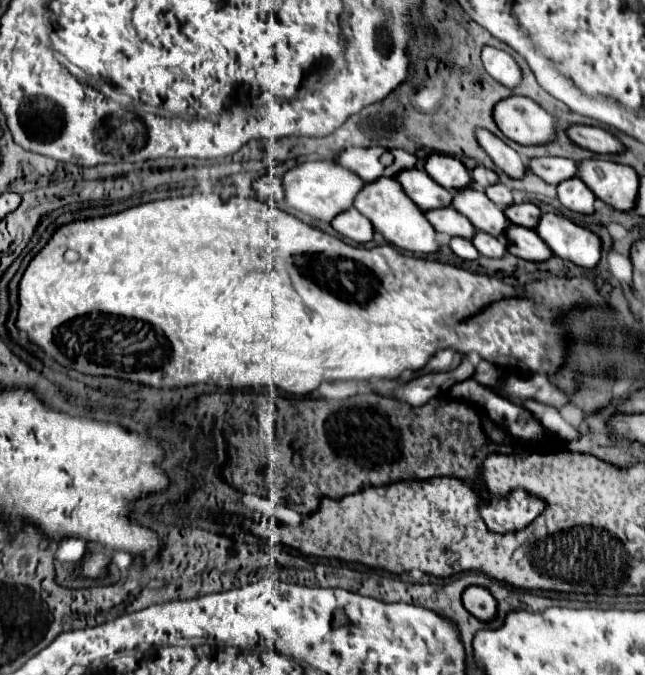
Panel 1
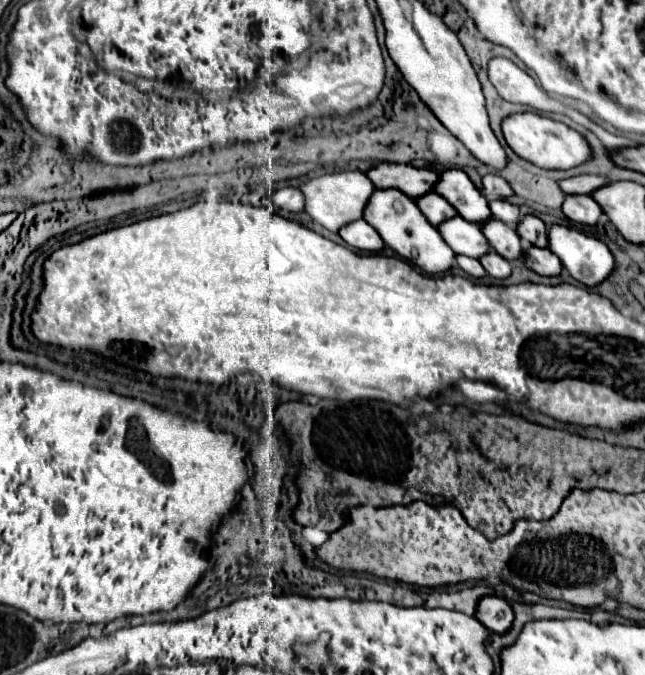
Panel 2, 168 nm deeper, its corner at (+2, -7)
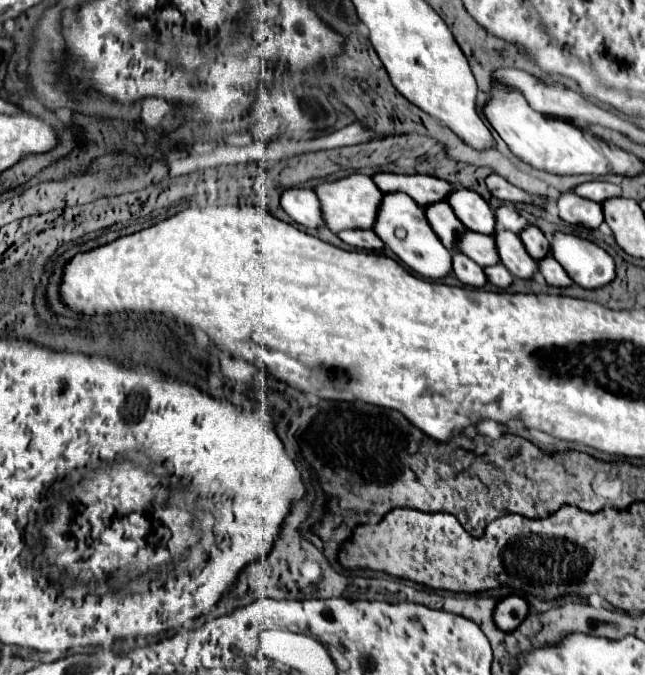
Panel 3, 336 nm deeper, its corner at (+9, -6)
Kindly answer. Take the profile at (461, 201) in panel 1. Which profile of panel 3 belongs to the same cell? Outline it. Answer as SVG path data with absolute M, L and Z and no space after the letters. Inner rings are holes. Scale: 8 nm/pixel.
M497 231L495 241L497 241L501 263L515 277L519 277L519 279L533 279L535 277L535 273L539 271L537 261L529 257L529 253L525 251L525 247L517 235L513 235L511 231Z

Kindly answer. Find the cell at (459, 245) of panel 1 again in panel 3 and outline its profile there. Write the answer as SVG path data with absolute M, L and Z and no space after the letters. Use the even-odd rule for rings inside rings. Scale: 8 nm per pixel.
M459 251L453 255L453 271L455 271L457 279L465 285L483 287L487 283L487 277L485 277L483 269L473 259L469 259L467 255L463 255Z

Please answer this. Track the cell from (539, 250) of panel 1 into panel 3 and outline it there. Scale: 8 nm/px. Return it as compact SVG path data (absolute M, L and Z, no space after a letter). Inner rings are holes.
M547 255L545 259L539 261L539 273L545 277L545 281L553 287L571 287L573 281L565 273L565 269L555 261L553 255Z

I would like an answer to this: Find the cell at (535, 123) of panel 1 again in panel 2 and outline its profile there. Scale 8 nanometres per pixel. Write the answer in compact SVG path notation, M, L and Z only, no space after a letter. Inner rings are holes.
M532 112L512 114L512 116L504 118L502 132L504 132L508 146L518 156L522 156L524 160L528 160L540 168L560 168L560 170L574 168L576 164L582 164L590 154L586 140L578 132L574 132L572 128L568 128L562 122L556 122L556 120L550 120L550 118L532 114Z

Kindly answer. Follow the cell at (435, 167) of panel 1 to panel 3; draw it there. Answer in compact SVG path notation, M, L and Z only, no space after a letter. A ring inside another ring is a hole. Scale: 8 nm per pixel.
M457 189L453 191L453 195L449 195L447 203L453 207L455 215L465 223L469 231L483 235L495 233L495 213L479 193L469 189Z

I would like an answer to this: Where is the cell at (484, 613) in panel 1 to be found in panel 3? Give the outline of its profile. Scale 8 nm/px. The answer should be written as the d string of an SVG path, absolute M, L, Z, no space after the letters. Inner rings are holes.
M511 595L511 597L505 597L503 601L499 601L495 607L495 613L493 613L495 623L503 631L517 629L527 615L529 615L529 603L527 603L527 599L517 597L517 595Z

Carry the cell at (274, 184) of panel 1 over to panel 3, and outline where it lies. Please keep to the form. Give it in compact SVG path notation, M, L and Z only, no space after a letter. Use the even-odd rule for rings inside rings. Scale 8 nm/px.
M289 189L281 195L283 211L299 225L307 229L319 229L325 225L321 203L313 189Z

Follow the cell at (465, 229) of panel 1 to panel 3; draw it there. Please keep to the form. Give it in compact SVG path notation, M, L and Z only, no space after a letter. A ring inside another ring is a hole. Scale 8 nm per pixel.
M467 231L461 237L461 243L457 249L467 257L471 257L481 267L489 267L501 261L493 235L477 235L473 231Z

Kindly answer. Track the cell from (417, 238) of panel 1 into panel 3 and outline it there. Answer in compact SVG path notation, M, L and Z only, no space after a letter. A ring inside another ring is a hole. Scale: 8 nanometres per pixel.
M393 193L385 195L385 203L381 203L381 215L377 215L377 227L373 231L383 239L383 243L415 273L419 273L425 279L441 279L451 271L451 251L443 247L443 243L437 239L433 229L429 227L425 219L425 211L409 199L405 193ZM403 227L407 231L405 239L395 237L395 229Z

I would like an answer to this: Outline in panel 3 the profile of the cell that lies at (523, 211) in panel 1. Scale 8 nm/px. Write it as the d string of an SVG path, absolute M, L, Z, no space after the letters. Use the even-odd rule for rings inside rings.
M533 225L525 227L525 231L521 231L521 241L523 241L527 253L529 253L535 261L547 257L549 249L551 249L551 245L549 245L549 241L545 239L545 235L543 235L537 227L533 227Z

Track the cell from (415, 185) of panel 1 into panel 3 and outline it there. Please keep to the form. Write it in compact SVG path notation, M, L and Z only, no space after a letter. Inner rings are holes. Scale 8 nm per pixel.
M447 201L445 203L435 203L433 207L425 207L425 215L427 215L429 225L437 233L437 237L441 239L441 243L449 251L455 251L457 243L459 243L459 237L467 231L467 227L457 219L451 205Z

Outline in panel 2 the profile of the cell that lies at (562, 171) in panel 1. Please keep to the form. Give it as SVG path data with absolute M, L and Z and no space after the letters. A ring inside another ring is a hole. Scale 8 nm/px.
M580 174L568 180L558 180L558 186L564 194L592 194L594 188L604 186L608 180L602 176L592 176L592 174Z

